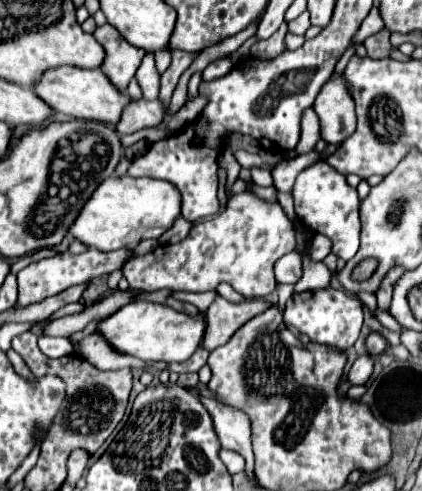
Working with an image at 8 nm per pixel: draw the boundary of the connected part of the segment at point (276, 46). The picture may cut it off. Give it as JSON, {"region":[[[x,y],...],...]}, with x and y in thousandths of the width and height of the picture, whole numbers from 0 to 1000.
{"region":[[[673,43],[673,51],[664,51],[664,59],[640,79],[602,88],[592,108],[602,116],[611,116],[611,120],[645,120],[645,116],[664,112],[673,104],[673,71],[678,71],[678,63],[682,63],[682,51]]]}

